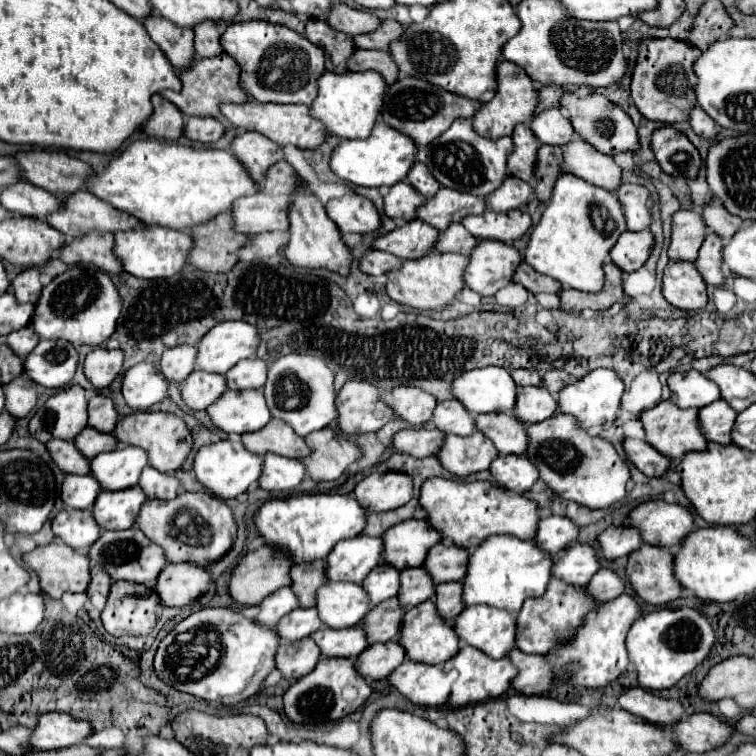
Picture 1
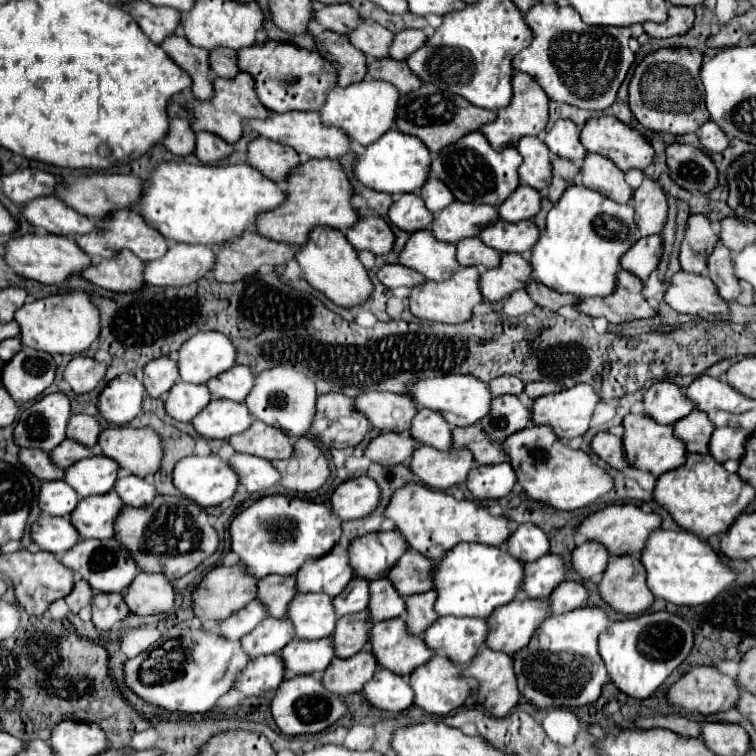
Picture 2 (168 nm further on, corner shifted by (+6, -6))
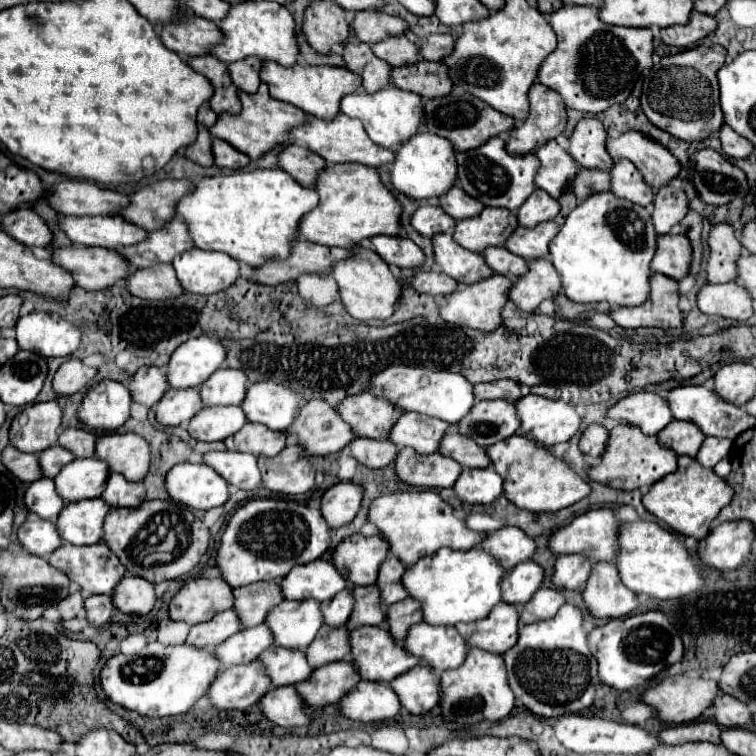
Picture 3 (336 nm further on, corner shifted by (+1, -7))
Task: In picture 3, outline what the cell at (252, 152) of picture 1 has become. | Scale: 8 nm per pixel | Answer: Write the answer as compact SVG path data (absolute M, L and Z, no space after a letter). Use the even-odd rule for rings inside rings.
M292 143L278 153L278 167L288 175L292 175L300 185L312 187L318 171L324 169L326 163L322 161L320 155L312 153L310 149Z

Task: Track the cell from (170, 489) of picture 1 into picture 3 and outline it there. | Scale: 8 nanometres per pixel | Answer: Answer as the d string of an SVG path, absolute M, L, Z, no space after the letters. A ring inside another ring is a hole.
M110 473L102 497L110 507L138 507L146 501L144 483L134 483L120 473Z

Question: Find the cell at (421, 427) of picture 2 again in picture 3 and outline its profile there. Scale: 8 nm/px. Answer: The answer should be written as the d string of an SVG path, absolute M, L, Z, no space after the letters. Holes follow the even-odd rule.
M404 413L392 427L390 441L400 447L412 447L418 453L436 453L446 429L446 421L424 417L422 413Z

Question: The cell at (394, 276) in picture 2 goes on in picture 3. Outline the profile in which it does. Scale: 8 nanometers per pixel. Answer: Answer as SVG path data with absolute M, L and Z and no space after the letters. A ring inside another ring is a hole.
M416 271L414 277L410 279L410 285L418 291L418 293L428 293L434 297L440 295L448 295L456 289L456 281L444 273L436 273L436 271Z

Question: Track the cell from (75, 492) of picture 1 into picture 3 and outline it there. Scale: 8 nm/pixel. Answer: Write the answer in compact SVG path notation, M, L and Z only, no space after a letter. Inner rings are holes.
M52 479L34 481L24 495L26 507L30 513L36 513L40 519L56 519L64 509L64 499L56 493Z

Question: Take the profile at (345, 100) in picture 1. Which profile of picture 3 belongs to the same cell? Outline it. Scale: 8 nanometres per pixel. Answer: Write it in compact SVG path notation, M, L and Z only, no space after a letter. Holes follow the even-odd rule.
M388 85L376 93L364 93L364 91L354 91L340 101L340 111L348 117L360 119L368 137L380 145L380 147L398 147L402 141L410 139L418 125L422 123L422 97L410 91L402 91L394 85Z

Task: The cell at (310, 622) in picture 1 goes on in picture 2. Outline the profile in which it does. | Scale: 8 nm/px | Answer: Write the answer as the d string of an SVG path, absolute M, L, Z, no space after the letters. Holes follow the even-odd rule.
M265 618L255 630L251 630L241 640L241 648L247 656L257 658L263 654L277 654L287 642L295 638L289 620Z

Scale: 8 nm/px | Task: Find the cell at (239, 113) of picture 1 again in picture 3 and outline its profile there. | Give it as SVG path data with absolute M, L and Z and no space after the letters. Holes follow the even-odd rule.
M338 113L334 119L306 117L306 123L290 129L290 135L292 135L294 143L304 145L310 151L318 153L330 165L334 165L334 163L364 163L370 167L378 167L378 165L386 165L386 163L394 161L394 151L372 143L370 137L366 135L362 123L358 119L350 119L348 115L342 115L342 113Z

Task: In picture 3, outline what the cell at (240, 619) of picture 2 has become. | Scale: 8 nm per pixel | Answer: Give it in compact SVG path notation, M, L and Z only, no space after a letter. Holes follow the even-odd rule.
M228 609L216 615L214 619L210 619L208 623L194 625L186 643L194 647L202 647L202 649L214 649L216 645L220 645L222 641L226 641L240 629L244 629L240 625L240 617L236 615L234 609Z

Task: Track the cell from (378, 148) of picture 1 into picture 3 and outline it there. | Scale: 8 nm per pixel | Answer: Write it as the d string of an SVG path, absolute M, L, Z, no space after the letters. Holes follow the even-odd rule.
M416 133L408 141L400 143L396 149L396 159L388 167L390 181L398 193L404 193L410 199L422 201L428 197L440 197L456 179L456 157L450 141L434 133Z

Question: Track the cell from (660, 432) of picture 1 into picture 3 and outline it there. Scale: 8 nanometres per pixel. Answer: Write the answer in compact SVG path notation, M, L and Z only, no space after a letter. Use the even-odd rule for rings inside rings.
M620 423L610 431L606 447L608 449L604 451L600 463L594 465L588 475L594 481L606 483L614 489L640 489L644 485L654 485L664 475L672 473L678 465L678 455L672 449L660 445L656 435L644 435L640 427L628 423Z

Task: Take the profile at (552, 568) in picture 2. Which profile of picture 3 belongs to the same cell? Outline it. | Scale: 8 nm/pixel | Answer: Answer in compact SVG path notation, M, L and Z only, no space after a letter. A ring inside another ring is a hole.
M524 561L506 573L502 581L502 601L514 605L526 605L544 581L542 565L534 561Z

